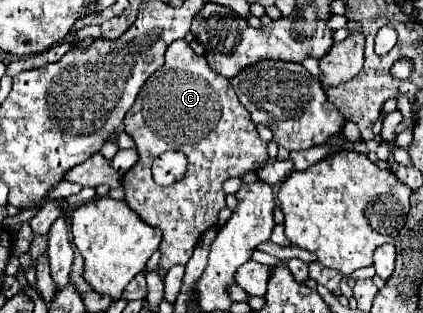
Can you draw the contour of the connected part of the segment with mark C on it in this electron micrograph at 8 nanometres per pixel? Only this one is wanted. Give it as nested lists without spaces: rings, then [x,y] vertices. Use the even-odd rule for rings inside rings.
[[[175,40],[167,48],[165,64],[155,74],[151,74],[151,80],[147,80],[147,84],[143,84],[131,112],[127,112],[123,120],[123,128],[135,140],[139,152],[137,164],[121,180],[121,186],[125,188],[125,202],[133,212],[137,212],[143,222],[163,232],[163,240],[159,246],[159,268],[169,270],[175,264],[187,264],[193,254],[193,248],[199,244],[201,234],[217,224],[217,216],[225,208],[227,194],[223,190],[223,182],[233,176],[243,178],[247,174],[257,172],[269,160],[267,142],[259,138],[255,124],[251,124],[247,110],[235,96],[231,82],[225,76],[219,76],[207,64],[205,56],[197,56],[185,40]],[[157,150],[181,150],[187,156],[189,166],[183,180],[173,186],[155,184],[155,180],[151,178],[151,164],[153,152]]]

